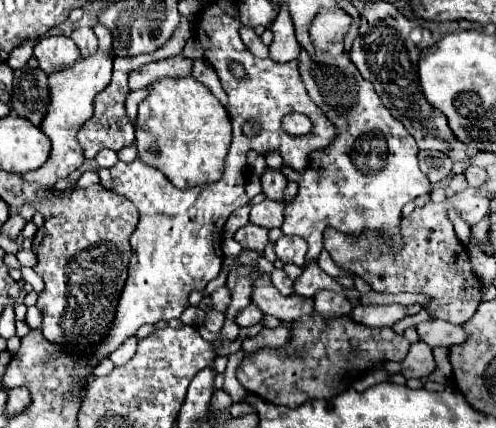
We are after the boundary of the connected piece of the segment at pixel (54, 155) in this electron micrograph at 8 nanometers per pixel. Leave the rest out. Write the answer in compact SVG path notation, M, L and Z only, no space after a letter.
M99 21L93 25L93 31L99 39L99 47L95 51L95 55L89 57L81 57L75 61L73 67L51 73L49 75L49 85L51 85L51 107L47 111L47 117L43 119L41 131L51 139L51 155L47 159L47 163L31 173L21 175L23 181L27 183L35 183L39 187L51 189L55 187L57 181L67 179L69 173L73 173L81 163L83 163L83 149L79 149L79 143L75 141L75 133L83 127L85 121L91 119L93 113L93 105L95 105L95 97L109 85L111 81L111 71L113 71L113 55L111 55L111 31L107 27L103 27Z

